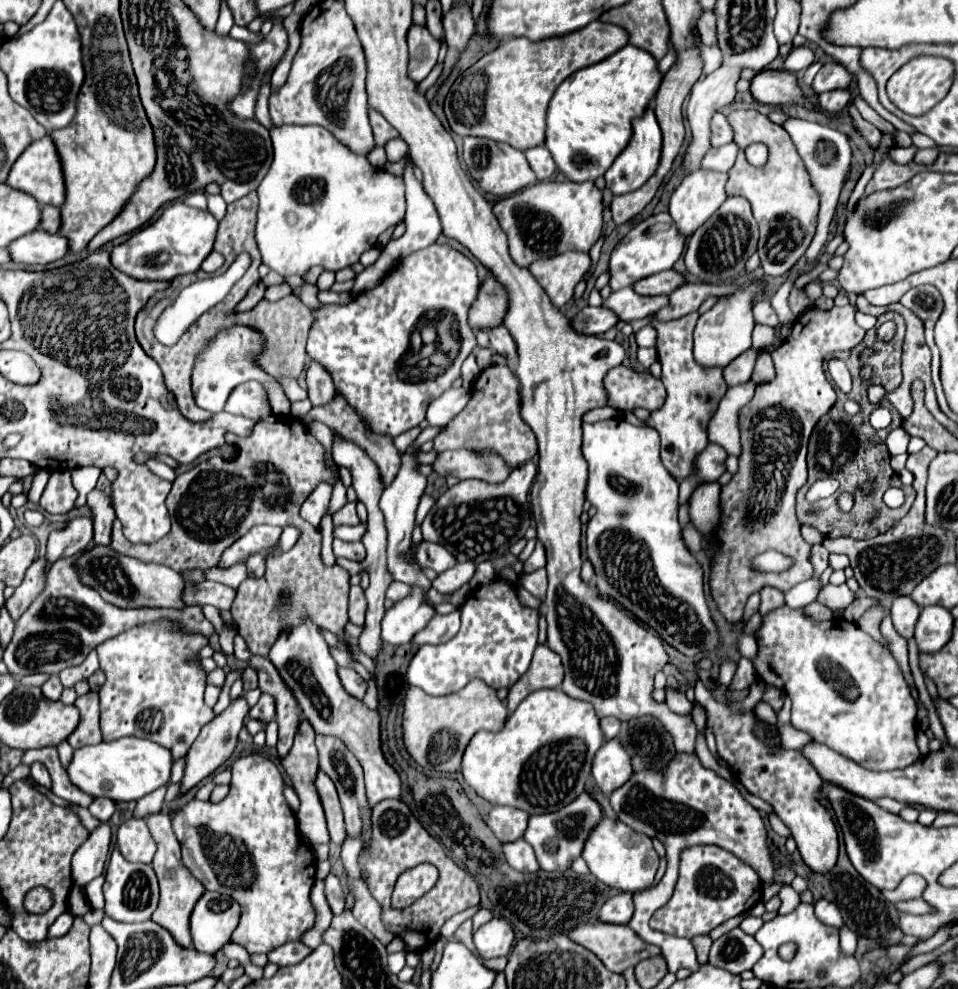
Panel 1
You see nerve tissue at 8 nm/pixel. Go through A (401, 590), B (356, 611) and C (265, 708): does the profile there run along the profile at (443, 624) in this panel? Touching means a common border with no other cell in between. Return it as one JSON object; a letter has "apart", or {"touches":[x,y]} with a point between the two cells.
{"A":"apart","B":"apart","C":"apart"}

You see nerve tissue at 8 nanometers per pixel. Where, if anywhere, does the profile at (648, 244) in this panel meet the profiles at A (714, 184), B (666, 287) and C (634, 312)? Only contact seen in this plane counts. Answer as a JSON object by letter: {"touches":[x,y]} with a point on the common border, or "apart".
{"A":{"touches":[676,225]},"B":{"touches":[650,275]},"C":{"touches":[622,288]}}

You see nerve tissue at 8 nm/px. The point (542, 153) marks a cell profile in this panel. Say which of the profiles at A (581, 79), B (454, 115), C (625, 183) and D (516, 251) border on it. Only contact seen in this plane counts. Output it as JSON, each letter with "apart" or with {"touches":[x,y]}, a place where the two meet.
{"A":{"touches":[551,157]},"B":{"touches":[533,146]},"C":"apart","D":{"touches":[545,179]}}

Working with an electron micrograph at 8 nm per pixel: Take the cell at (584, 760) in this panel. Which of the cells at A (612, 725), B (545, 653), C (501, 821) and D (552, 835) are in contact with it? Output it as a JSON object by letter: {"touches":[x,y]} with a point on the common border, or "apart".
{"A":{"touches":[601,730]},"B":{"touches":[532,692]},"C":{"touches":[513,806]},"D":{"touches":[558,808]}}

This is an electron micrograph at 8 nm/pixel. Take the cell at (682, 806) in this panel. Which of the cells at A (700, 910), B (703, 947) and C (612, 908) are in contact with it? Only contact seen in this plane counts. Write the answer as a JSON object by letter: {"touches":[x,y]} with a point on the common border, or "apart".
{"A":{"touches":[678,874]},"B":{"touches":[695,952]},"C":{"touches":[633,908]}}

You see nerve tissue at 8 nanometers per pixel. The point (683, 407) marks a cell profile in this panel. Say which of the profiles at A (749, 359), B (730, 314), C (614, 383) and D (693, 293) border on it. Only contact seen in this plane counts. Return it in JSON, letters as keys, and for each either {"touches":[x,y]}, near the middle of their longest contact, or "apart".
{"A":{"touches":[723,379]},"B":{"touches":[692,349]},"C":{"touches":[665,397]},"D":{"touches":[674,319]}}

